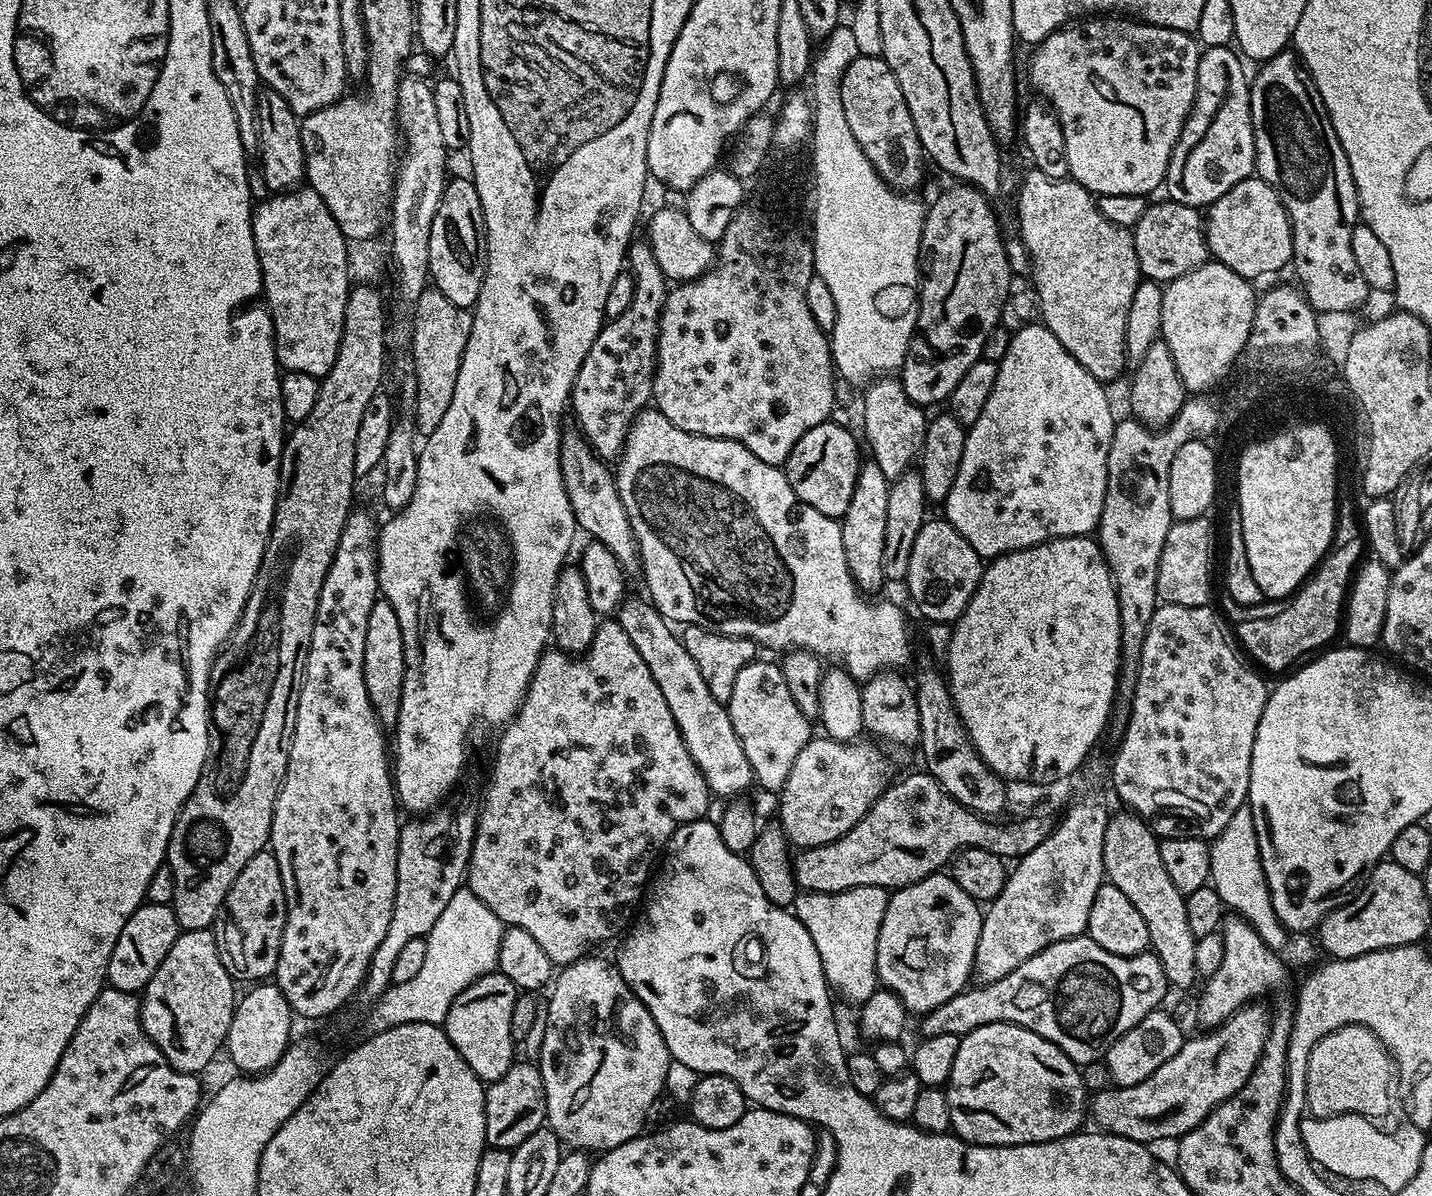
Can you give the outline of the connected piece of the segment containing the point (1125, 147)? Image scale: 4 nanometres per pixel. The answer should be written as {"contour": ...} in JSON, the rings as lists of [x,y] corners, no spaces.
{"contour":[[[1092,18],[1087,22],[1072,22],[1052,32],[1044,41],[1035,45],[1032,65],[1028,68],[1028,76],[1037,88],[1039,95],[1047,100],[1056,113],[1062,126],[1062,134],[1066,134],[1066,162],[1070,162],[1069,177],[1076,180],[1087,192],[1097,197],[1110,194],[1138,194],[1147,197],[1148,192],[1159,189],[1164,183],[1164,175],[1170,162],[1170,154],[1178,142],[1178,134],[1186,122],[1196,97],[1198,86],[1198,62],[1202,48],[1195,35],[1179,32],[1173,28],[1163,28],[1157,24],[1145,24],[1132,18]]]}

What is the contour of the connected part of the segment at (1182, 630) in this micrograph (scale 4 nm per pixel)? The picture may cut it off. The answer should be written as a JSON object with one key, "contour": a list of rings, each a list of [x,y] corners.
{"contour":[[[1161,603],[1157,607],[1154,618],[1150,618],[1150,626],[1146,630],[1146,642],[1142,642],[1138,682],[1132,699],[1132,710],[1128,713],[1128,725],[1123,738],[1115,745],[1116,757],[1113,758],[1112,764],[1110,760],[1112,788],[1116,791],[1117,798],[1124,803],[1121,805],[1125,809],[1135,812],[1141,818],[1157,816],[1160,820],[1176,820],[1177,826],[1180,827],[1177,829],[1181,833],[1197,838],[1215,838],[1226,826],[1226,822],[1230,822],[1234,810],[1245,807],[1250,786],[1250,762],[1254,750],[1254,738],[1258,734],[1258,722],[1262,718],[1262,710],[1266,706],[1270,691],[1269,685],[1264,685],[1263,678],[1259,676],[1261,673],[1255,667],[1247,668],[1240,661],[1241,653],[1234,647],[1230,636],[1229,640],[1212,606],[1174,606]]]}

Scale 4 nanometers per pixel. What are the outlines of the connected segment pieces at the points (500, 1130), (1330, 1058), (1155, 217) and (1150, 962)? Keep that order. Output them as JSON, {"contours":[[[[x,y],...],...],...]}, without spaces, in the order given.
{"contours":[[[[514,1062],[502,1078],[491,1081],[484,1089],[484,1113],[486,1114],[486,1145],[490,1148],[517,1148],[530,1134],[545,1127],[548,1118],[546,1086],[535,1063]]],[[[1349,1022],[1312,1045],[1304,1102],[1314,1118],[1358,1114],[1378,1120],[1389,1112],[1394,1096],[1397,1097],[1397,1083],[1398,1068],[1393,1053],[1385,1047],[1383,1040],[1364,1025]]],[[[1161,198],[1157,204],[1149,203],[1146,214],[1142,214],[1135,228],[1131,229],[1141,277],[1167,282],[1209,263],[1210,253],[1204,237],[1204,221],[1205,217],[1198,208],[1167,198]]],[[[1088,935],[1071,936],[1068,940],[1059,940],[1046,946],[1034,958],[1026,958],[1022,966],[1010,970],[1006,978],[998,982],[969,986],[960,992],[950,1002],[942,1002],[934,1010],[923,1013],[919,1017],[921,1037],[934,1034],[954,1034],[964,1036],[970,1030],[987,1024],[1017,1024],[1026,1030],[1034,1030],[1042,1038],[1054,1042],[1066,1058],[1073,1060],[1077,1066],[1092,1064],[1099,1061],[1108,1052],[1108,1047],[1126,1030],[1138,1026],[1146,1014],[1157,1011],[1164,1000],[1164,995],[1170,992],[1166,974],[1162,970],[1162,962],[1156,953],[1149,950],[1137,956],[1119,956],[1110,954],[1110,950],[1102,950],[1098,942]]]]}

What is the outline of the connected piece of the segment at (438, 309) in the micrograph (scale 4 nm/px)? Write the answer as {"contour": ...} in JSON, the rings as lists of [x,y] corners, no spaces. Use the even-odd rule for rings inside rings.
{"contour":[[[435,286],[425,288],[411,312],[410,355],[416,371],[416,431],[426,438],[438,430],[446,410],[450,410],[450,398],[454,398],[462,354],[470,338],[472,312],[454,306],[454,302],[450,302],[450,298],[446,298],[446,294],[439,292]]]}

